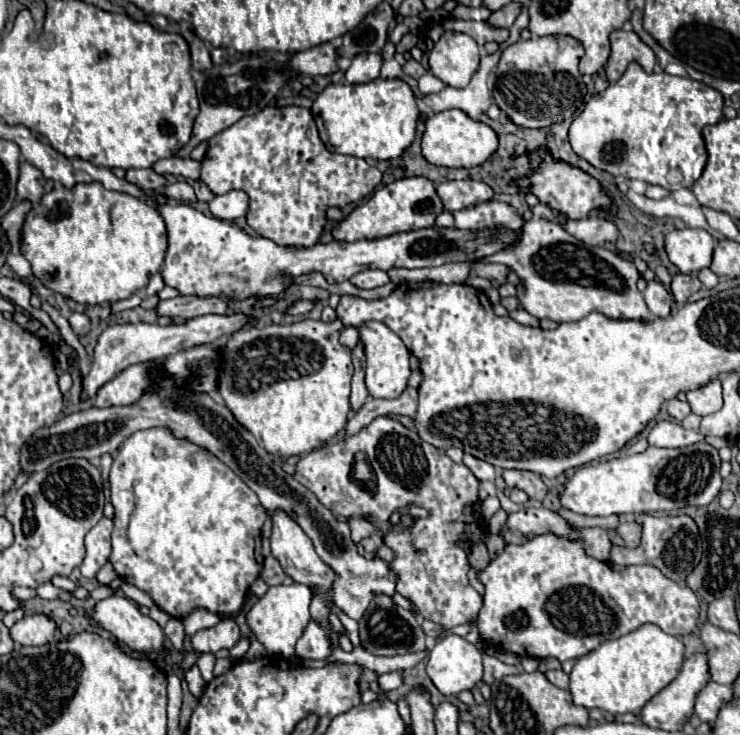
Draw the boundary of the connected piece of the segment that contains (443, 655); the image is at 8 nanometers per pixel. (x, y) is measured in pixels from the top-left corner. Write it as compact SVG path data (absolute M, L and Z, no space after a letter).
M447 635L431 649L426 673L443 695L459 695L481 681L481 651L459 635Z

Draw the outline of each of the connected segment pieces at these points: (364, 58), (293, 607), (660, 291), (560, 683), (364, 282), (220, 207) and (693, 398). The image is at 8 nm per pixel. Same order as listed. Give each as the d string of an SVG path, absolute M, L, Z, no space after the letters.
M359 53L353 57L345 77L349 83L369 83L379 77L383 57L379 53Z
M301 583L277 585L277 587L269 587L265 597L261 597L255 603L255 607L247 613L247 623L251 631L271 655L279 655L285 659L295 655L295 643L299 641L299 637L303 635L305 627L311 621L311 613L309 613L311 599L313 599L313 591L307 585Z
M653 279L647 283L647 289L643 291L643 297L645 297L645 303L649 307L649 311L655 315L655 317L669 317L669 311L671 311L671 303L673 303L673 297L671 293L663 287L661 281Z
M547 671L545 673L545 677L553 683L553 685L557 685L559 689L569 689L569 675L567 673L563 673L563 671Z
M369 269L369 271L361 271L353 275L351 283L355 283L359 289L375 289L375 287L389 283L389 275L379 269Z
M229 191L219 195L209 203L209 211L217 219L237 221L247 213L247 195L243 195L243 191Z
M713 379L703 387L697 389L689 389L687 391L687 401L691 405L691 411L705 417L711 415L715 411L719 411L723 407L723 399L721 399L721 381Z

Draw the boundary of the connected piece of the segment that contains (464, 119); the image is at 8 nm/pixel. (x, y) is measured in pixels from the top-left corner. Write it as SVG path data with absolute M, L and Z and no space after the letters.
M441 111L427 119L425 133L421 139L421 153L423 157L439 167L477 167L489 159L489 155L497 149L497 135L495 131L481 123L473 121L463 111Z

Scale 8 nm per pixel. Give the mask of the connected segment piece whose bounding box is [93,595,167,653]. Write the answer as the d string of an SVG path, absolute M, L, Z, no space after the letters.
M111 595L101 599L93 609L95 621L119 641L123 641L133 651L141 653L163 653L165 633L157 621L143 615L139 607L121 595Z

